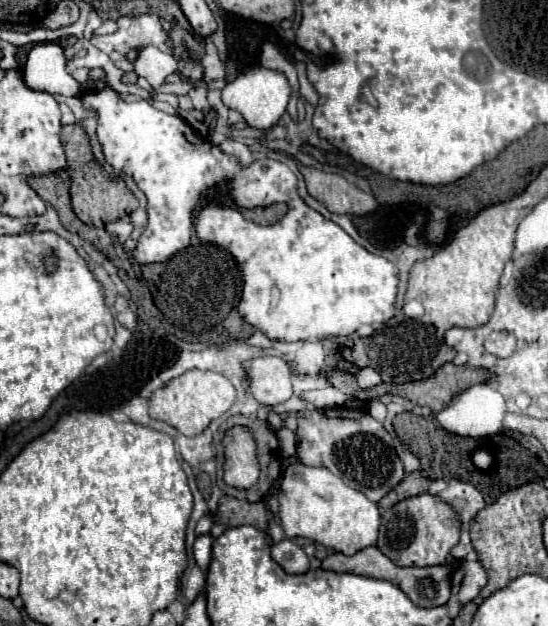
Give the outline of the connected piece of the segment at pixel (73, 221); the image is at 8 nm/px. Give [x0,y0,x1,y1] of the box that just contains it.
[29,174,89,238]

